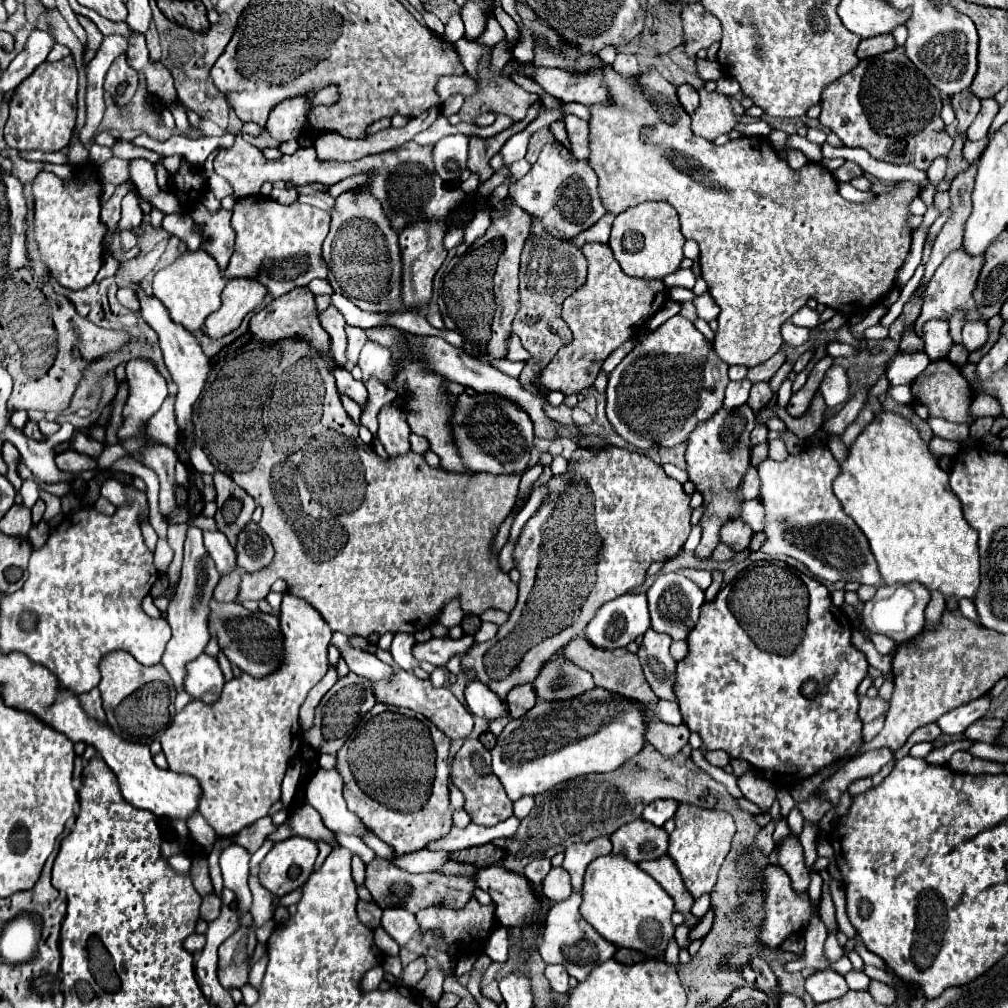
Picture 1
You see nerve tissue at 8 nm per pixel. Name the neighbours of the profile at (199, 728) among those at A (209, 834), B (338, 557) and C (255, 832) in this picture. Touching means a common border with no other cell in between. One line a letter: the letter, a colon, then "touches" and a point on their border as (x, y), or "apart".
A: touches (209, 823)
B: touches (313, 608)
C: touches (249, 824)

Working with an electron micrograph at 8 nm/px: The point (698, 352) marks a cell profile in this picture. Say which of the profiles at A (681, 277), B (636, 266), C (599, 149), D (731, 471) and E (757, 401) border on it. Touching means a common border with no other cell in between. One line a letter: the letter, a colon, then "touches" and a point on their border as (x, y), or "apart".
A: apart
B: apart
C: touches (719, 356)
D: touches (702, 420)
E: apart

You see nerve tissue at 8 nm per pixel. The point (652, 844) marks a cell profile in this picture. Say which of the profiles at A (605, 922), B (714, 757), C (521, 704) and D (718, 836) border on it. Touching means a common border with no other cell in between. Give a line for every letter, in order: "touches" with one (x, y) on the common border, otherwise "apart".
A: touches (625, 856)
B: apart
C: apart
D: touches (667, 845)

